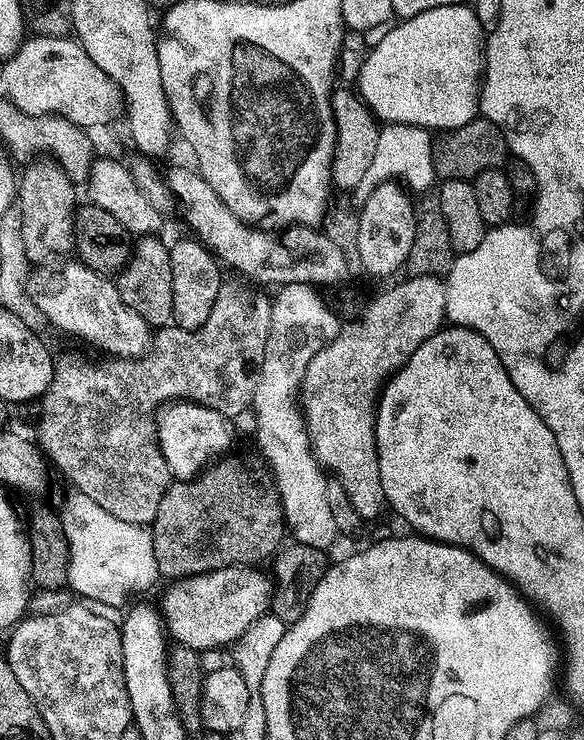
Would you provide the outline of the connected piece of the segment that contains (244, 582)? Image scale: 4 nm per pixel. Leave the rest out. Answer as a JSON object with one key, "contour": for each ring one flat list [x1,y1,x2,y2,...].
{"contour":[[256,566,223,568,169,583,162,608,167,635,171,639,173,636,177,645,194,648,201,654,210,648,223,649,224,644,235,645,241,634,269,611,273,583,260,570]]}

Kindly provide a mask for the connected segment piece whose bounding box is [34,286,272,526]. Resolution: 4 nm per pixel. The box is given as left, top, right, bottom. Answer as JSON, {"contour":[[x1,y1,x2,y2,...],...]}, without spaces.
{"contour":[[224,286,220,289,218,302,214,306,214,310,210,310,210,318,206,318,206,322,201,328,191,332,185,328,175,326,157,327,154,332,154,347,139,358,103,358,104,360,92,361,83,360,80,356,57,355,54,360,50,386,38,401,40,421,36,424,35,443,55,467,56,464,60,467,61,474,73,484,73,489,77,493,85,495,93,502,98,502,98,505,102,506,103,510,106,510,109,514,114,514,115,518,145,526,151,525,154,514,158,514,158,505,162,502,162,494,166,494,168,485,173,483,174,480,172,472,166,466,166,458,162,454,158,434,156,433,156,418,161,407,169,402,191,402,201,404,207,408,213,408,215,412,220,412,229,418,235,418,239,412,245,411,247,413,252,407,252,399,256,393,258,378,260,377,262,358,266,354,266,338,268,337,271,313,272,305,267,299,265,301,252,300,251,294,242,288]]}

